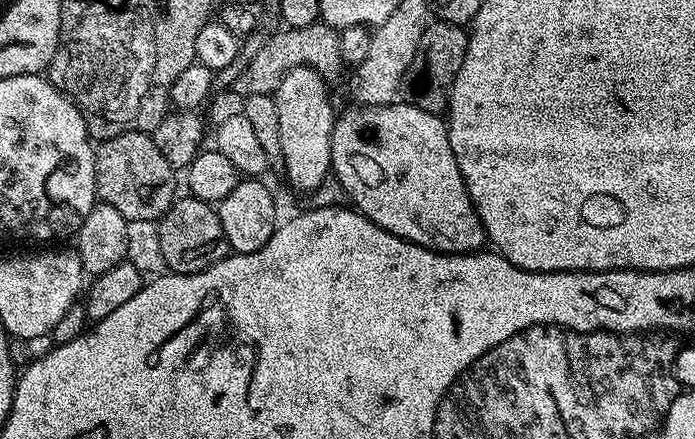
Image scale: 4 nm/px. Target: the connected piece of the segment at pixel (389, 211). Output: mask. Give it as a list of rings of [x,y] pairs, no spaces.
[[[393,102],[390,104],[369,104],[367,106],[351,106],[344,113],[335,117],[332,126],[332,141],[330,142],[330,158],[332,159],[331,175],[336,176],[338,183],[344,187],[344,192],[349,196],[351,207],[360,212],[366,218],[370,218],[382,230],[394,234],[403,240],[414,242],[423,248],[429,248],[435,252],[479,252],[485,247],[486,237],[484,227],[478,218],[478,214],[472,205],[470,194],[466,190],[466,182],[462,178],[462,170],[458,170],[458,158],[454,158],[454,150],[450,150],[450,138],[448,137],[448,125],[443,115],[422,110],[418,105],[405,102]]]

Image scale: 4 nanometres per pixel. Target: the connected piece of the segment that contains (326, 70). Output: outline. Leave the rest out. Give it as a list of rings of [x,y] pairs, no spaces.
[[[317,22],[310,26],[283,31],[274,33],[249,58],[248,65],[241,70],[240,77],[236,80],[236,88],[240,91],[241,97],[253,96],[254,94],[272,96],[277,86],[280,85],[280,79],[295,68],[313,68],[328,82],[338,79],[346,71],[340,49],[340,32],[337,29],[326,23]]]

